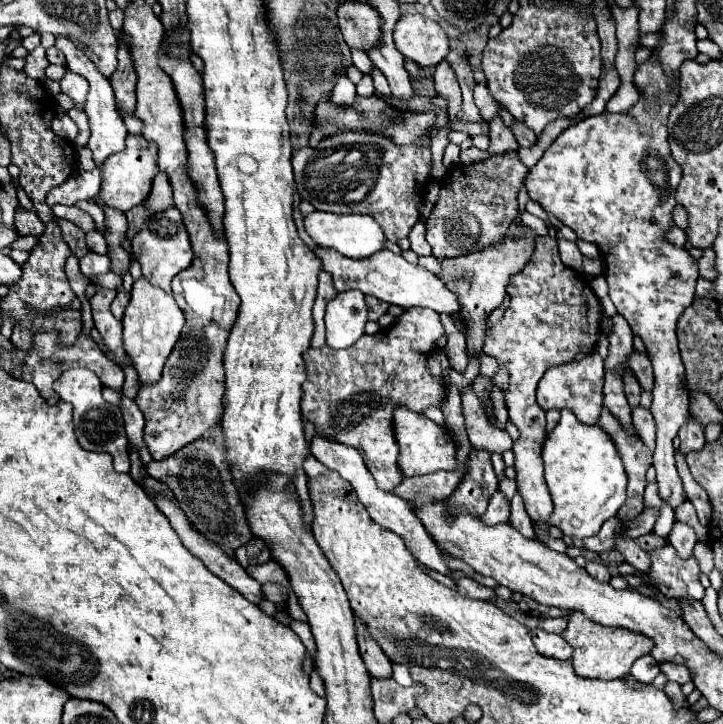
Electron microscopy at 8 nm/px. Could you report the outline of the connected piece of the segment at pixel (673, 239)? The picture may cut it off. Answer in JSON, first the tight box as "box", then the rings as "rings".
{"box":[666,226,686,248],"rings":[[[677,226],[672,227],[666,234],[666,239],[671,244],[685,248],[686,234],[685,232]]]}

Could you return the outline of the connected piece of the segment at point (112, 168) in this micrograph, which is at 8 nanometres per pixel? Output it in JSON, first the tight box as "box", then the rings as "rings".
{"box":[96,135,158,213],"rings":[[[128,135],[126,149],[120,153],[114,153],[112,157],[108,157],[104,161],[104,165],[102,165],[102,189],[100,189],[96,199],[108,207],[122,211],[122,213],[140,205],[150,193],[152,177],[158,173],[156,159],[158,159],[158,151],[152,143],[144,141],[142,135]]]}

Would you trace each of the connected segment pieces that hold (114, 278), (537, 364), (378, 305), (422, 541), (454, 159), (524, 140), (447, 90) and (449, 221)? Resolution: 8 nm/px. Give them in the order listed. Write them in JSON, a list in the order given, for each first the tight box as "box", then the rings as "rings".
[{"box":[98,273,122,289],"rings":[[[106,273],[106,275],[100,275],[98,277],[98,283],[100,285],[104,285],[104,287],[108,287],[108,289],[120,289],[122,287],[122,277],[120,275],[116,275],[116,273]]]},{"box":[482,235,602,525],"rings":[[[550,235],[536,237],[536,251],[534,251],[532,259],[528,261],[528,265],[510,279],[508,295],[510,295],[510,307],[504,311],[504,317],[494,327],[490,327],[486,331],[482,351],[486,355],[494,357],[498,361],[498,365],[502,365],[510,371],[510,387],[504,391],[504,395],[506,395],[510,421],[522,433],[522,437],[512,447],[514,457],[516,457],[514,459],[516,483],[518,483],[518,491],[524,499],[526,513],[530,515],[530,519],[534,523],[548,525],[548,519],[552,515],[552,499],[550,499],[550,491],[548,491],[546,481],[544,481],[544,469],[542,469],[542,457],[540,457],[542,443],[546,439],[546,419],[544,419],[544,411],[536,403],[536,387],[538,387],[538,381],[542,379],[542,375],[548,367],[568,363],[568,361],[576,359],[578,353],[592,353],[592,349],[598,341],[598,335],[600,335],[602,305],[600,305],[598,297],[594,295],[592,287],[586,283],[584,275],[566,267],[560,261],[556,237],[550,237]]]},{"box":[366,297,390,321],"rings":[[[366,297],[366,303],[368,303],[368,309],[370,309],[370,313],[368,313],[370,321],[378,321],[390,309],[390,303],[384,303],[384,301],[376,299],[376,297]]]},{"box":[310,431,460,579],"rings":[[[316,431],[312,443],[310,443],[310,449],[312,449],[312,455],[322,461],[326,467],[332,467],[340,473],[340,477],[344,477],[356,491],[360,503],[366,507],[368,515],[372,517],[374,523],[378,523],[382,529],[388,529],[396,535],[400,535],[404,541],[406,541],[406,547],[412,549],[412,553],[416,555],[416,559],[428,567],[428,569],[434,569],[438,573],[444,573],[444,575],[452,575],[452,579],[460,579],[460,573],[458,571],[452,571],[448,565],[446,565],[446,559],[442,555],[442,551],[438,551],[438,545],[432,541],[432,537],[426,533],[426,529],[422,527],[420,519],[416,519],[414,515],[414,509],[412,505],[408,505],[404,499],[400,499],[398,495],[394,493],[386,493],[386,491],[380,491],[372,473],[368,471],[360,451],[356,451],[356,447],[348,447],[348,445],[342,445],[342,443],[336,443],[332,439],[324,439],[324,435],[320,435]]]},{"box":[443,143,461,168],"rings":[[[449,143],[443,155],[444,166],[449,168],[453,164],[459,162],[460,152],[461,152],[461,149],[458,145]]]},{"box":[512,121,538,147],"rings":[[[520,121],[514,123],[512,133],[514,133],[514,137],[518,139],[520,147],[534,147],[534,143],[538,141],[538,137],[536,137],[536,135],[534,135],[534,133],[524,125],[524,123],[520,123]]]},{"box":[434,60,462,123],"rings":[[[446,60],[435,67],[434,86],[437,94],[448,101],[450,123],[456,121],[456,115],[461,110],[462,95],[456,75]]]},{"box":[426,151,528,259],"rings":[[[514,151],[472,165],[454,165],[448,171],[448,179],[442,183],[440,199],[426,221],[426,239],[432,245],[432,255],[438,259],[460,257],[502,239],[520,215],[518,191],[524,185],[526,175],[528,167],[518,161]]]}]

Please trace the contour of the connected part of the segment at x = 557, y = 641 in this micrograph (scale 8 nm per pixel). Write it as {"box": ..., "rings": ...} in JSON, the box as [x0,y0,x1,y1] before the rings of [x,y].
{"box":[532,629,572,659],"rings":[[[534,629],[532,631],[536,649],[546,655],[546,657],[556,657],[556,659],[570,659],[572,657],[572,645],[556,633],[548,633],[544,629]]]}

